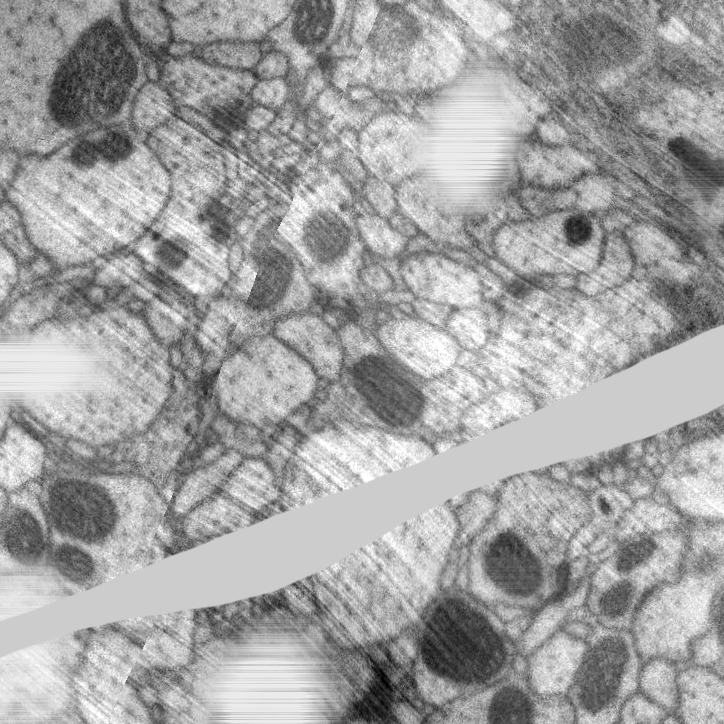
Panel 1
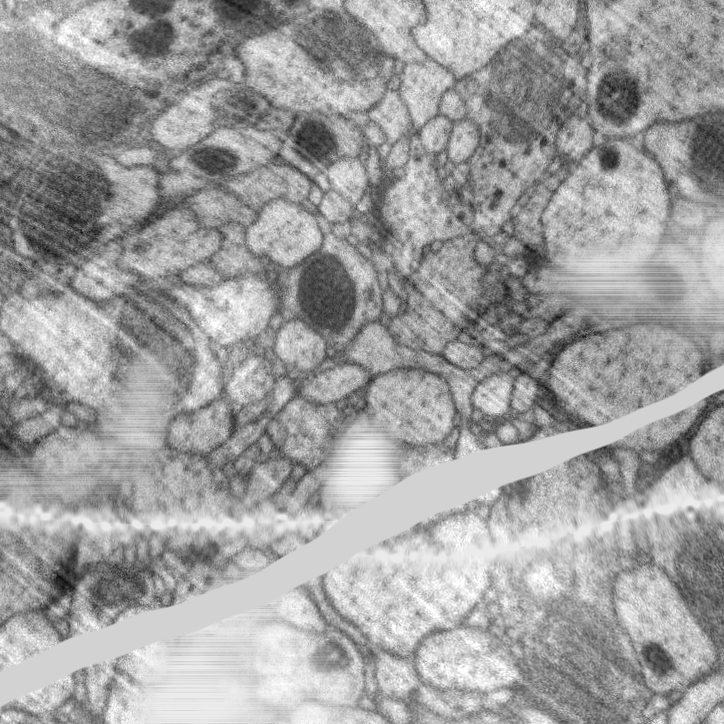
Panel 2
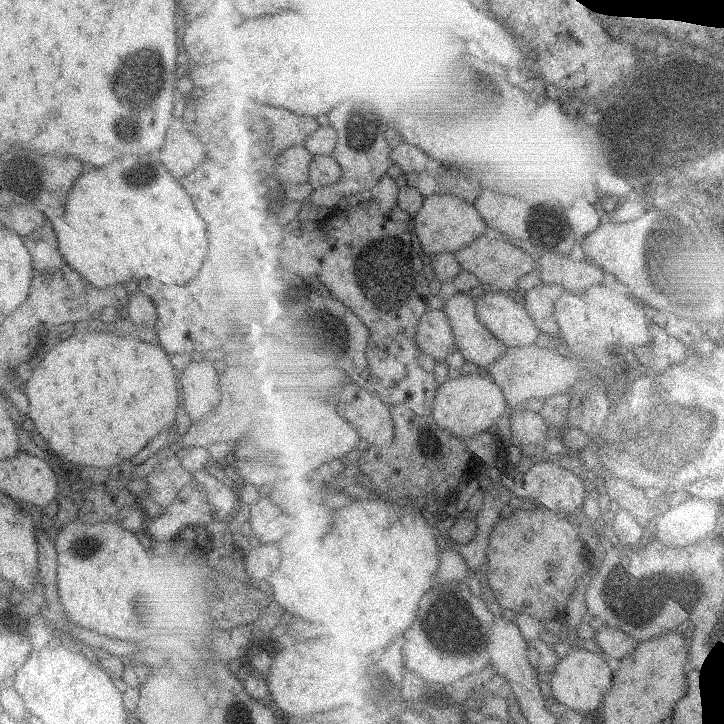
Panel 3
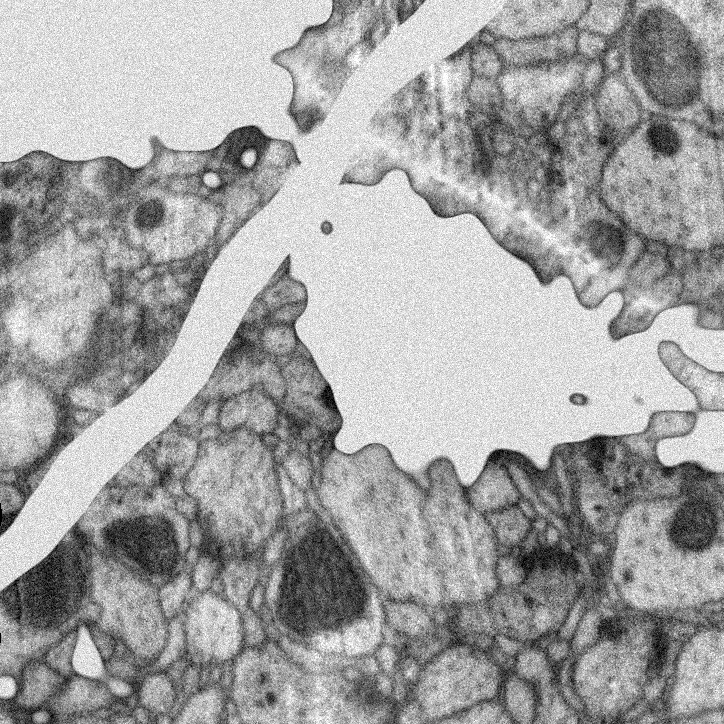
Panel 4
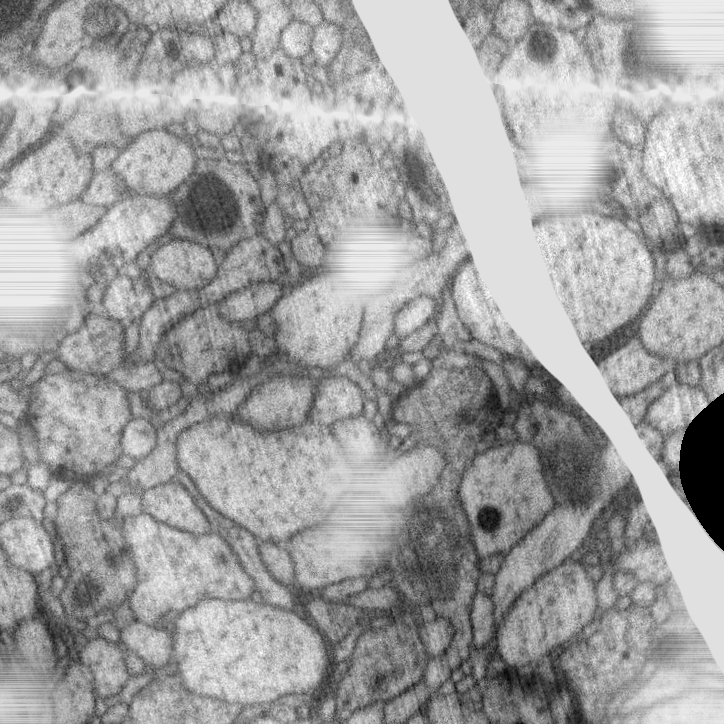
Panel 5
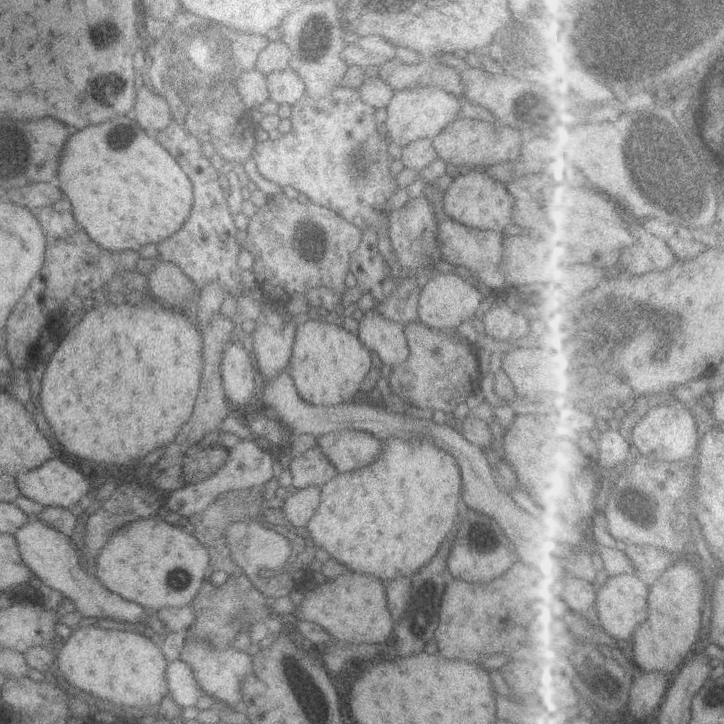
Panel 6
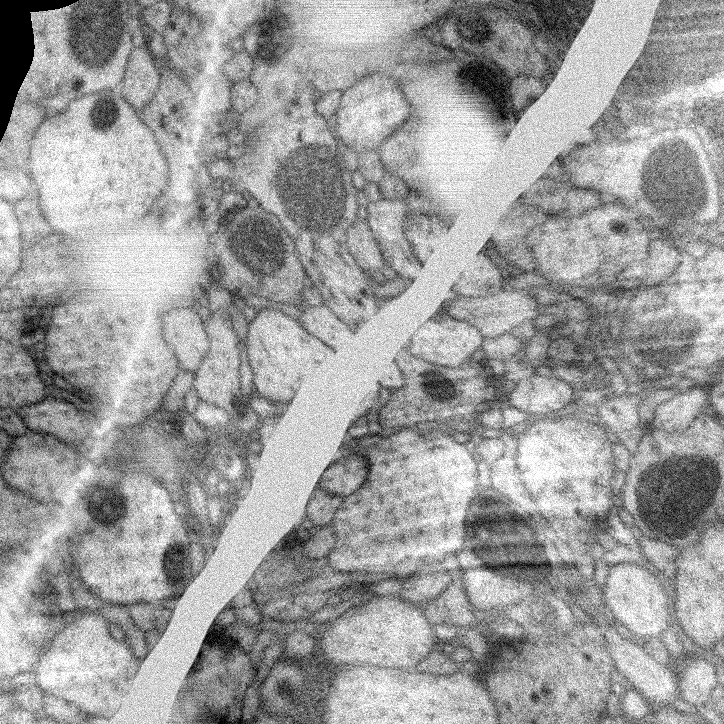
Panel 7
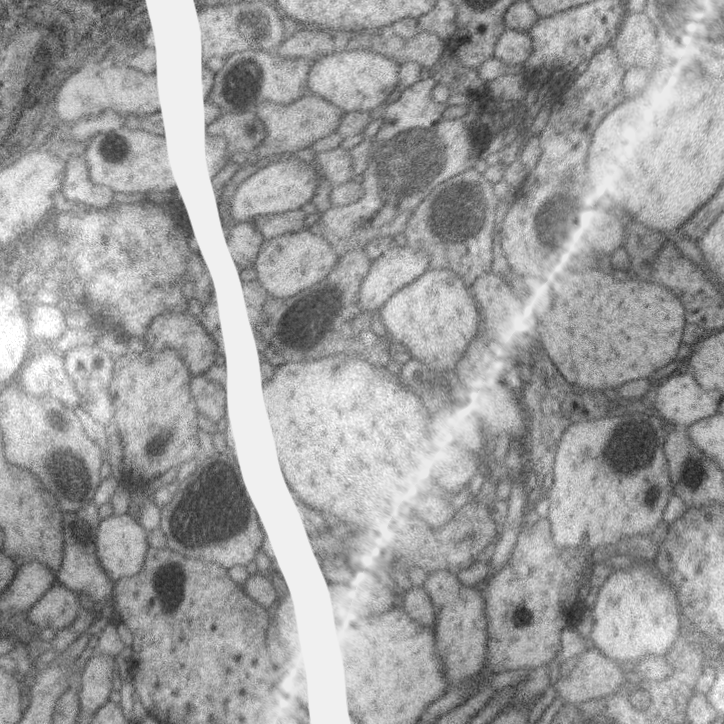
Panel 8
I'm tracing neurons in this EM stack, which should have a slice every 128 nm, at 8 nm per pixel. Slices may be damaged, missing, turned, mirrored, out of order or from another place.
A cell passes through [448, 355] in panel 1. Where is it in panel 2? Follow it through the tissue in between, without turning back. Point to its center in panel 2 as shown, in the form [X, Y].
[299, 346]

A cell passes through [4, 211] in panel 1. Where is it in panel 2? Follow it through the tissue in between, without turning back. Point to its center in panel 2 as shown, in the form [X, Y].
[689, 216]

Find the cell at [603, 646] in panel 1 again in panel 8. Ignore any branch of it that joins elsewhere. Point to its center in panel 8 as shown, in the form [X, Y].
[82, 571]

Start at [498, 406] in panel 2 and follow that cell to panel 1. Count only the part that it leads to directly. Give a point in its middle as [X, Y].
[170, 321]

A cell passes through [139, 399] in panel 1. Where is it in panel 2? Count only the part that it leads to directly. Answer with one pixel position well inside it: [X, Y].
[634, 380]

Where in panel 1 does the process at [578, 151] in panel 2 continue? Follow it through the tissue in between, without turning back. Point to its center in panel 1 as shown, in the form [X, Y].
[152, 108]

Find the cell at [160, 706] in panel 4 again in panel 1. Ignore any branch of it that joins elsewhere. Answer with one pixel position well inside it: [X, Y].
[637, 716]

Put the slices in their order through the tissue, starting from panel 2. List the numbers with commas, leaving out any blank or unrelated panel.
2, 5, 6, 3, 7, 4, 8, 1

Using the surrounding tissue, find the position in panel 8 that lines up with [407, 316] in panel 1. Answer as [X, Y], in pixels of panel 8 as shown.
[309, 228]

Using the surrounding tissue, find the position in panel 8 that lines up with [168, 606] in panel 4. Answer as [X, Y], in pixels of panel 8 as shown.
[73, 534]

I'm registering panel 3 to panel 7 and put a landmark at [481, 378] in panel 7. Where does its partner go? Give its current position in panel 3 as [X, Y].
[498, 452]

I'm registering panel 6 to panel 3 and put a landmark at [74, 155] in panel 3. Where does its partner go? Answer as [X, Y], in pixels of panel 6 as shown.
[54, 118]

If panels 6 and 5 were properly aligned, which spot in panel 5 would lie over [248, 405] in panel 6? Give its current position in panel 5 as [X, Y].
[410, 329]

